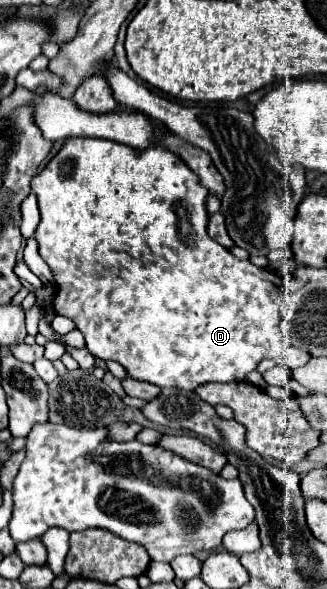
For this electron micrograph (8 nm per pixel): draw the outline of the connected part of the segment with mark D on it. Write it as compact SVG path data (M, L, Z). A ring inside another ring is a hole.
M69 138L65 146L53 156L53 160L45 166L45 170L31 180L31 190L39 198L41 222L37 226L35 238L39 242L39 252L47 266L55 276L55 298L53 308L57 314L71 318L77 328L85 334L87 350L101 360L119 362L129 378L151 382L159 388L183 388L195 390L199 384L207 382L243 382L249 372L257 368L257 364L265 358L275 358L279 350L279 304L283 296L283 280L279 274L269 272L265 268L253 266L249 260L237 260L231 252L227 252L221 244L207 236L209 214L205 210L207 192L201 188L197 176L167 148L149 148L145 152L137 152L137 148L129 148L125 144L117 144L113 140L101 138Z

